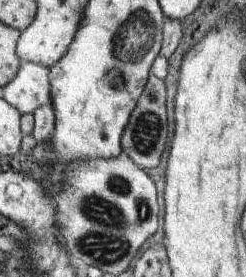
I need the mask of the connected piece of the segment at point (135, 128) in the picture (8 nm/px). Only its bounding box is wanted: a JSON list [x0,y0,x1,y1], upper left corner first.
[122,73,169,169]

